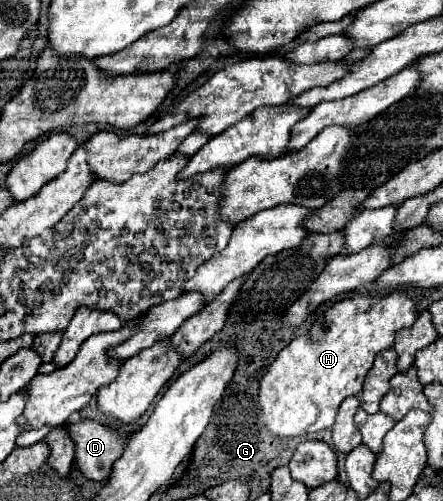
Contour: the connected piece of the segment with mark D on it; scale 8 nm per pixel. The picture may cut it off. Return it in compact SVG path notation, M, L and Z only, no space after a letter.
M81 420L67 428L69 436L75 440L75 462L83 476L105 482L113 470L113 462L125 450L125 434L97 424L95 420Z

